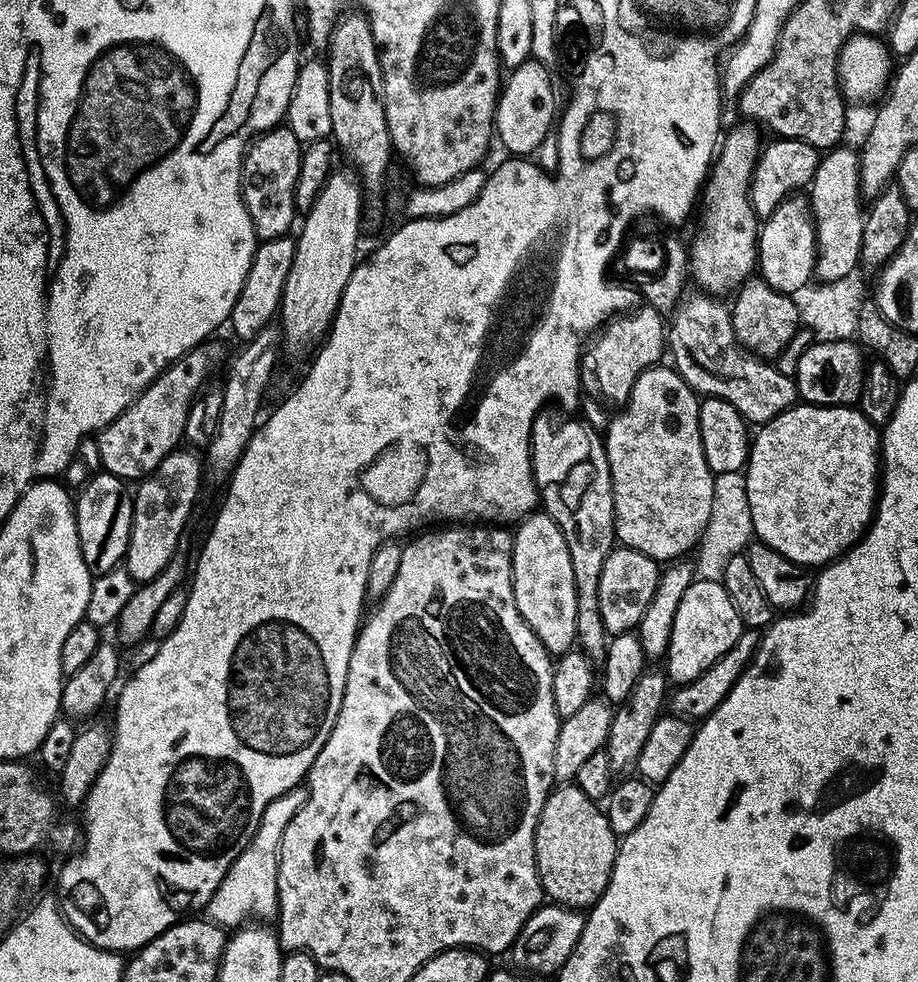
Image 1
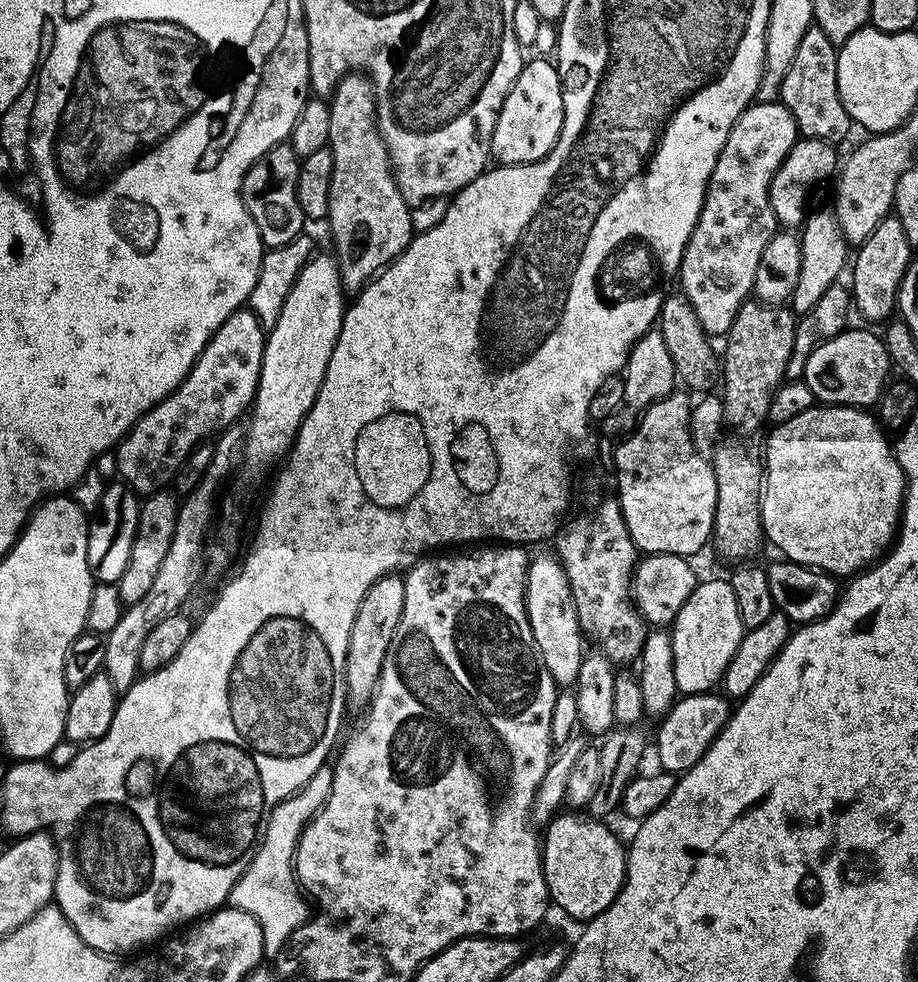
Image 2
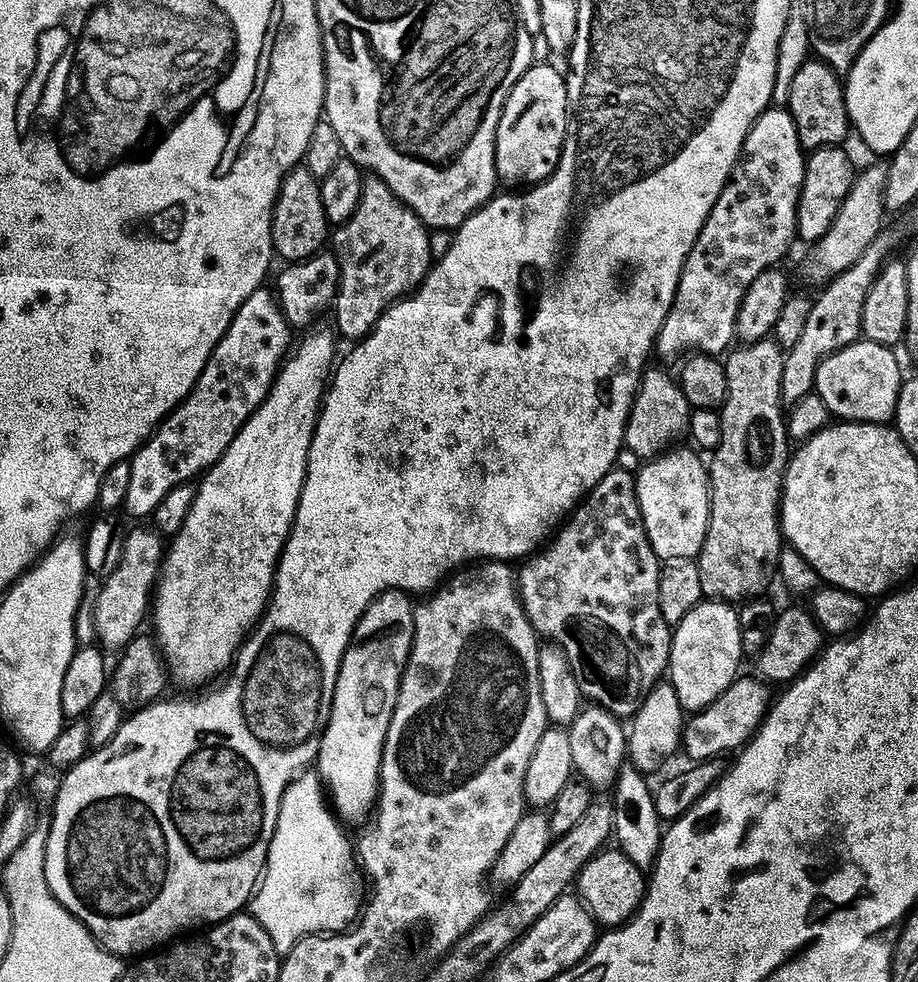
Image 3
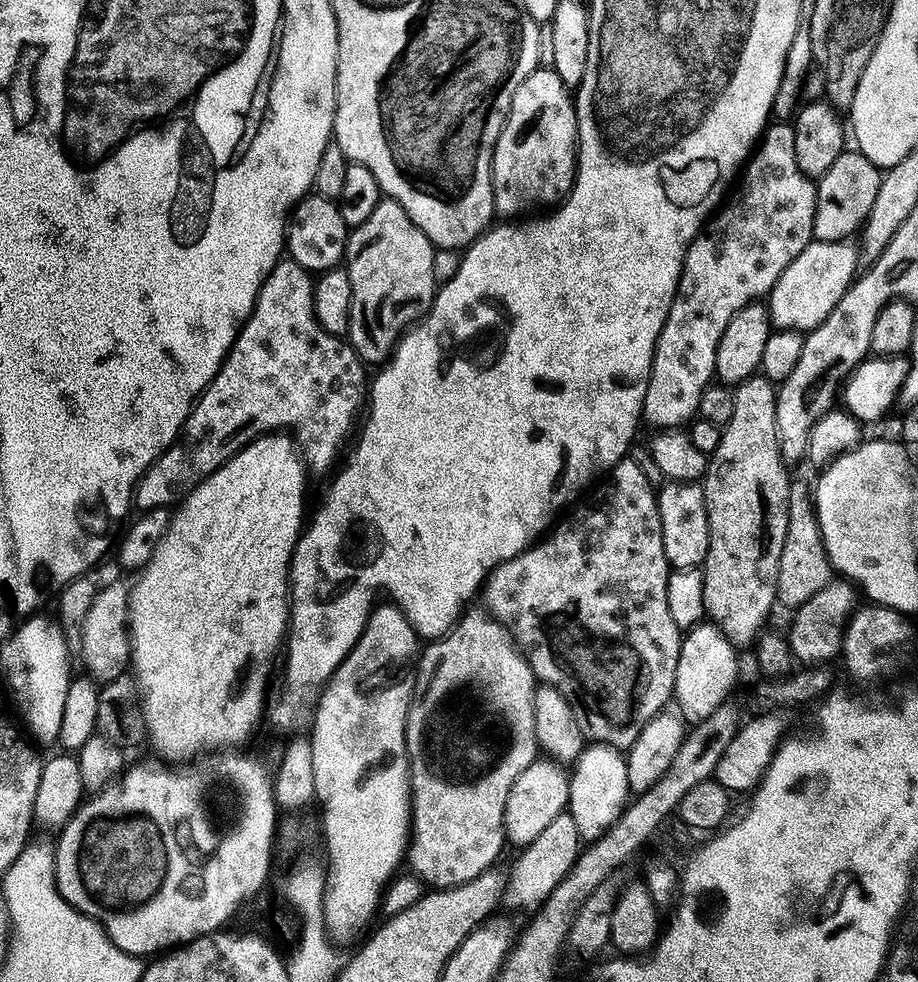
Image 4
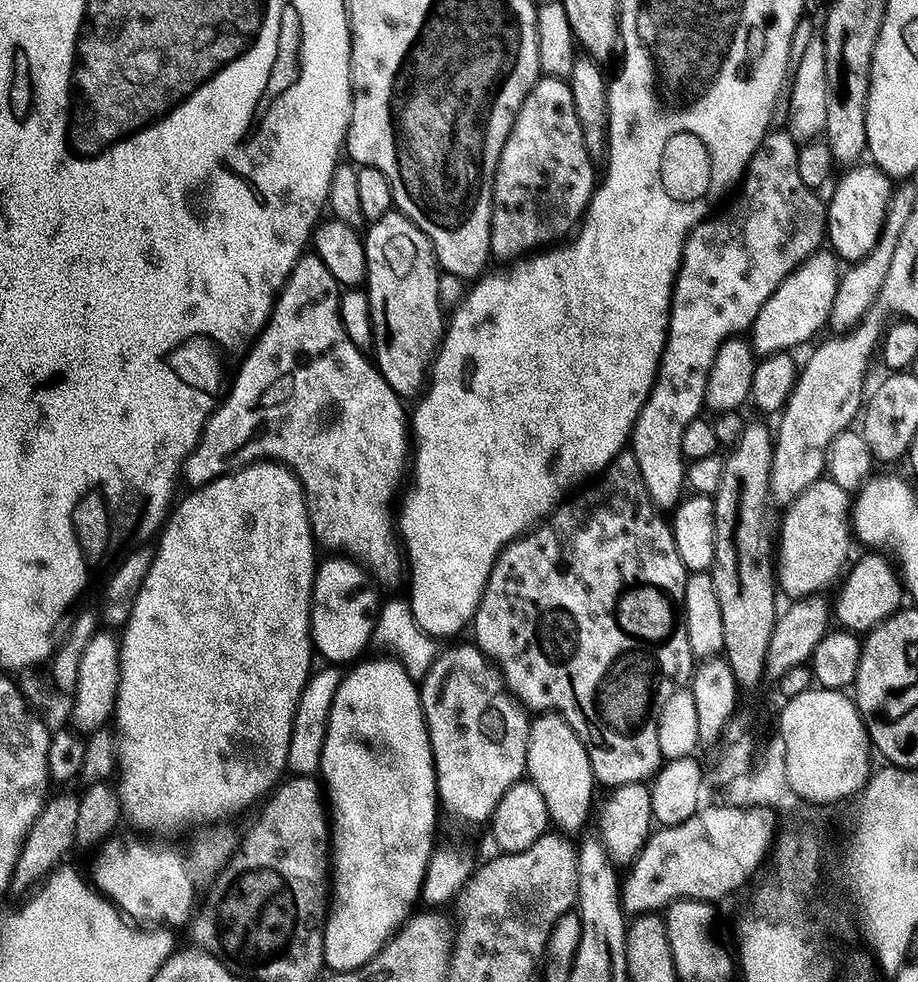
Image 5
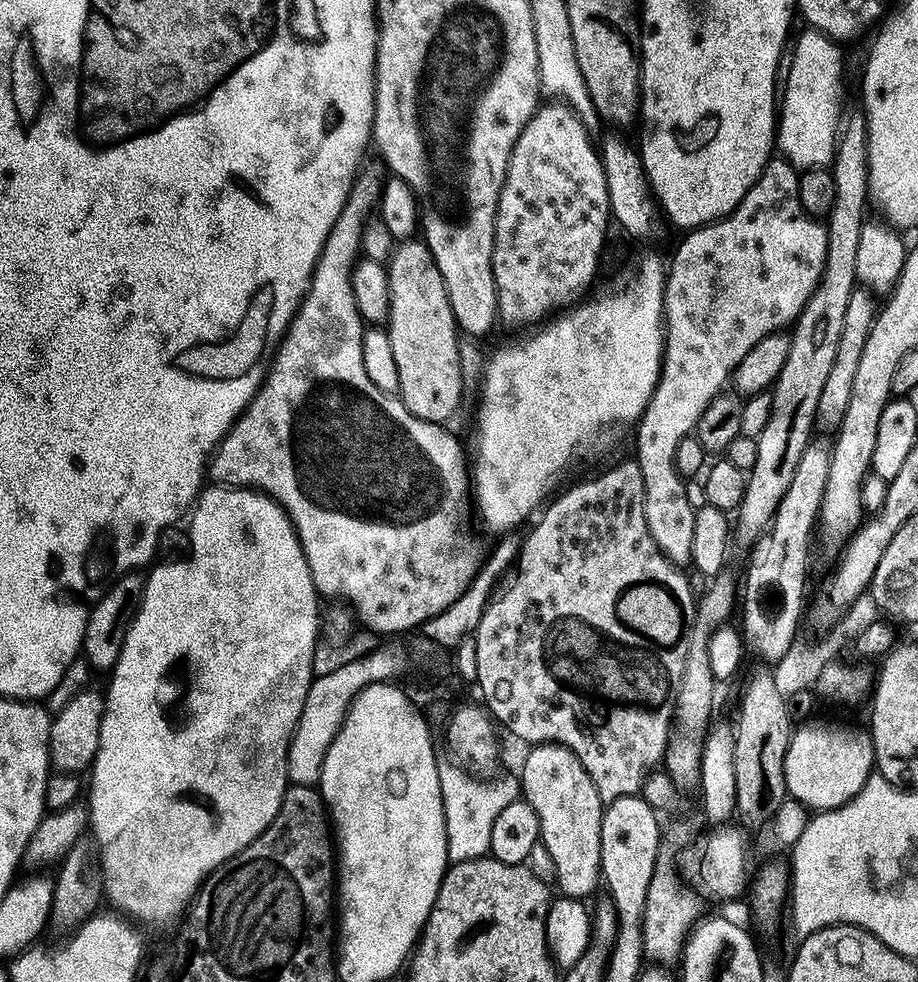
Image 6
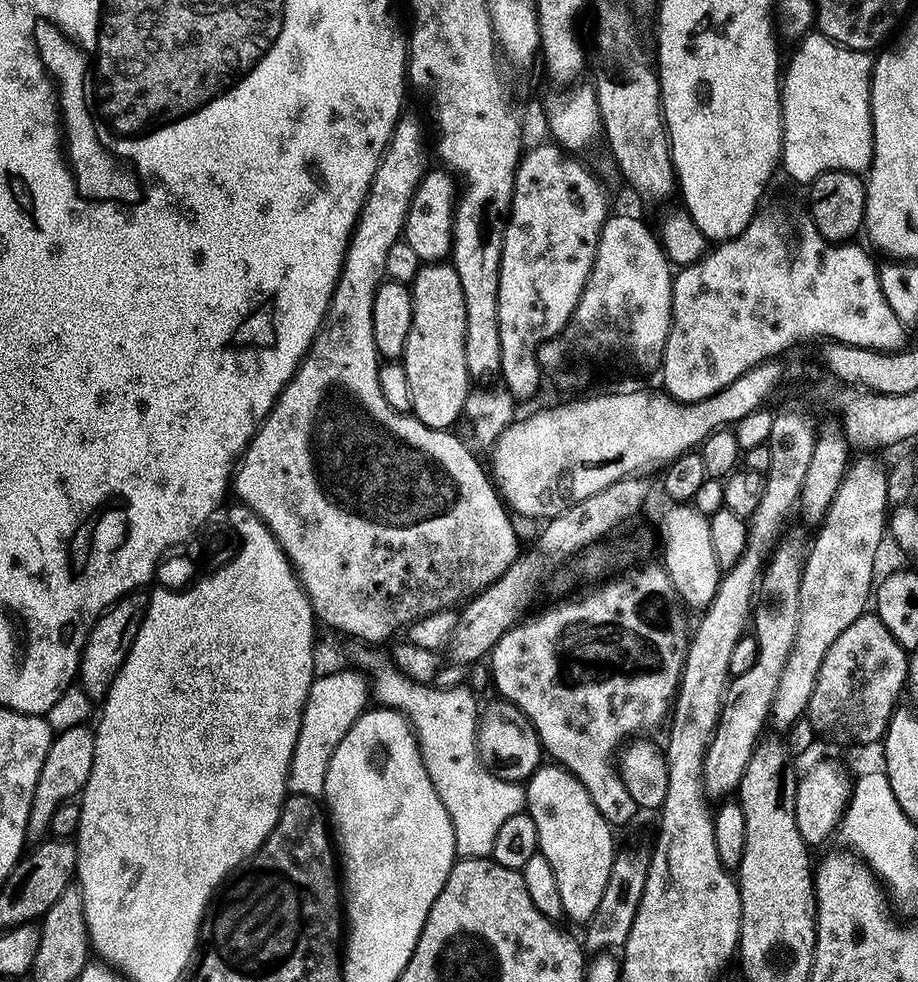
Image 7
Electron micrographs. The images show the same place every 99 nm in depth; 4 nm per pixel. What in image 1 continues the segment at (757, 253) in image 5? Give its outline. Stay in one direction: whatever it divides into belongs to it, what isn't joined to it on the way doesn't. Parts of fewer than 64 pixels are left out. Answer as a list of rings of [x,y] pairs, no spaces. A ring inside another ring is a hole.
[[[732,132],[728,137],[725,135],[722,140],[722,147],[718,152],[718,159],[715,161],[714,167],[711,169],[710,175],[706,181],[706,189],[702,194],[702,204],[704,200],[704,221],[700,224],[700,229],[696,232],[696,237],[690,240],[690,276],[691,279],[697,280],[699,287],[703,289],[705,293],[711,294],[717,298],[724,298],[724,295],[735,293],[739,289],[740,285],[745,280],[749,279],[753,275],[754,269],[757,267],[756,263],[756,241],[760,234],[760,226],[762,223],[761,217],[756,215],[756,211],[752,208],[752,193],[750,191],[750,185],[752,183],[752,169],[756,163],[757,153],[759,153],[762,147],[762,140],[759,140],[752,132]]]

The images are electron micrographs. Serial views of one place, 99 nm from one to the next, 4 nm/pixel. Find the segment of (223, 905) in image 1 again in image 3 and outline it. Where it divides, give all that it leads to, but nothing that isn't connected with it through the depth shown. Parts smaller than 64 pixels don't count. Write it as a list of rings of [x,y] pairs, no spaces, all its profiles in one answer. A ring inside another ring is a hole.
[[[305,770],[293,777],[280,799],[278,822],[268,847],[268,861],[264,864],[260,883],[250,901],[251,916],[270,934],[270,942],[274,942],[274,950],[278,953],[289,952],[303,936],[309,934],[345,931],[356,923],[360,915],[362,872],[353,845],[340,833],[336,824],[337,819],[326,803],[321,777],[312,770]]]

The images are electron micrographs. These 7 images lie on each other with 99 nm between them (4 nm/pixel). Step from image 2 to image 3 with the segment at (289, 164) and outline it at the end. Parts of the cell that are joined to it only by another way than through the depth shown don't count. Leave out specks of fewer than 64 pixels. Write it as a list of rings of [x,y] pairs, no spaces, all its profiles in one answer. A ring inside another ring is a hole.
[[[297,166],[284,175],[272,206],[272,251],[284,262],[305,260],[321,251],[329,236],[330,225],[322,210],[318,180],[304,166]]]

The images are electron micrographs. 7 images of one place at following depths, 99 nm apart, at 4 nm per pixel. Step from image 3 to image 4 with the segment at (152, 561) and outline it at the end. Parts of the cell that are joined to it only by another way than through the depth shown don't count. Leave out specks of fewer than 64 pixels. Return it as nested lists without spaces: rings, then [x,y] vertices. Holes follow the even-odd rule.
[[[108,584],[97,591],[86,620],[82,624],[82,650],[79,659],[84,662],[87,675],[101,685],[127,673],[132,659],[130,635],[130,588],[124,584]]]

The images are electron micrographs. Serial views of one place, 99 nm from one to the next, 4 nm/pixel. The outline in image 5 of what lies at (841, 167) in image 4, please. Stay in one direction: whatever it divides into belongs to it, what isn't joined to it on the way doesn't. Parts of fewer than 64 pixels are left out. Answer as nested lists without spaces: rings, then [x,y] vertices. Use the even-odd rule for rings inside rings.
[[[861,162],[845,172],[848,173],[844,181],[832,192],[832,201],[827,201],[826,216],[829,221],[837,220],[836,228],[840,231],[836,236],[835,255],[840,258],[845,256],[845,261],[855,262],[863,259],[875,246],[894,188],[888,185],[891,184],[890,178],[871,162]]]

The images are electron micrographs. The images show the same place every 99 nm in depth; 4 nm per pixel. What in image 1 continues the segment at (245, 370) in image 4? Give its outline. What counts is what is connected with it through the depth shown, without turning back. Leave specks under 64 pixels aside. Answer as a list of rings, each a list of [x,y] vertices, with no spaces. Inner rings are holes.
[[[202,343],[182,359],[175,360],[161,376],[150,382],[150,386],[134,403],[126,406],[118,418],[114,418],[114,422],[95,433],[96,452],[104,463],[103,471],[125,482],[139,482],[158,467],[162,458],[181,447],[192,399],[207,385],[204,383],[215,370],[216,364],[224,360],[223,346],[212,343]]]

